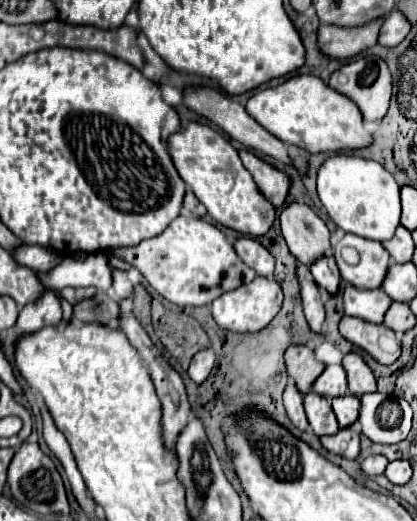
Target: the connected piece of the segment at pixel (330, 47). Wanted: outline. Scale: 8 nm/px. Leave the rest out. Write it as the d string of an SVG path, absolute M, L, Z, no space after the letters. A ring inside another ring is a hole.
M387 17L373 19L359 27L337 27L321 25L319 27L319 47L325 55L335 59L357 57L363 49L373 47L379 37L379 29Z

